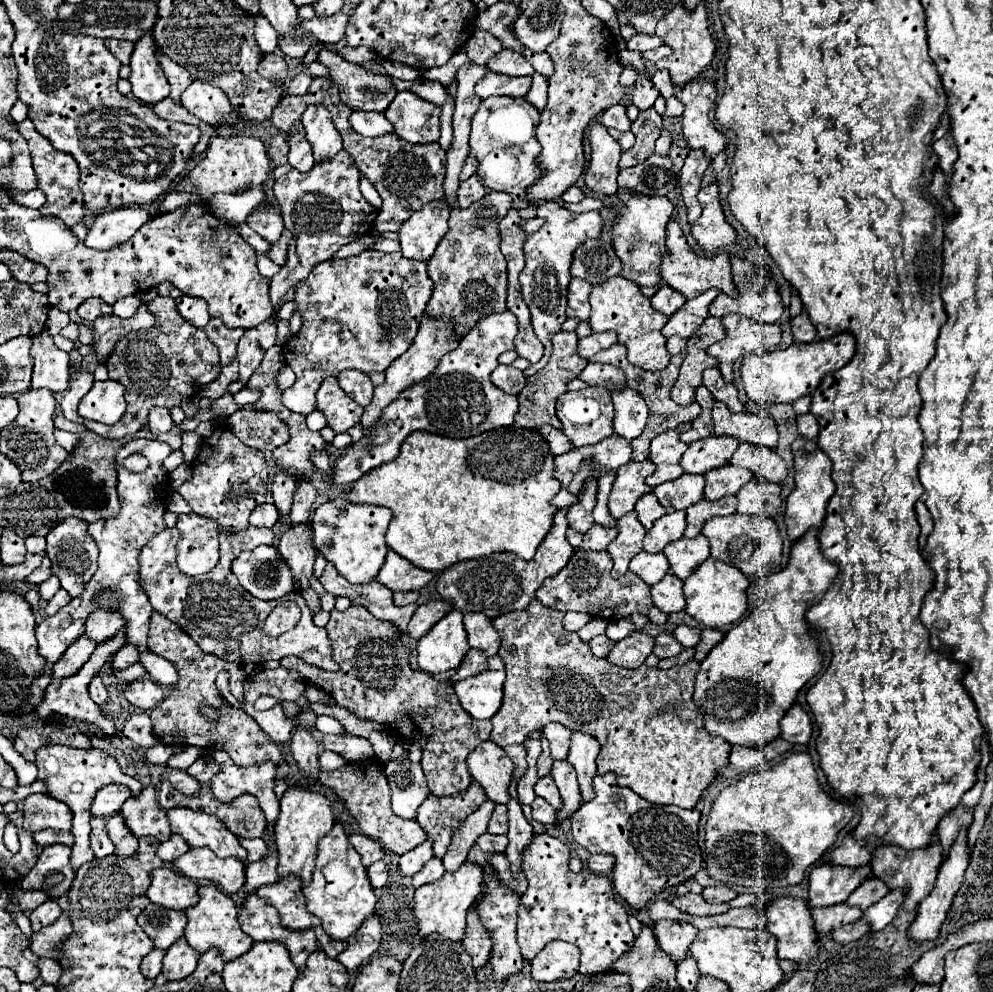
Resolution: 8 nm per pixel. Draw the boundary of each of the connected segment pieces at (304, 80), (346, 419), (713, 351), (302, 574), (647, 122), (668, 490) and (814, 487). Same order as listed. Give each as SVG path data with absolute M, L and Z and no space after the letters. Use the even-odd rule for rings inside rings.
M306 72L296 74L296 76L288 82L288 94L294 94L294 96L304 94L304 92L310 88L310 84L312 84L312 76L310 76L310 74L306 74Z
M334 376L326 378L320 384L320 390L316 394L316 408L326 414L328 426L334 432L346 432L360 420L364 412L362 406L358 406L354 400L346 396L346 392L338 386L338 380Z
M726 314L722 318L726 328L726 338L712 344L708 354L718 358L718 368L726 382L732 382L732 372L736 360L742 360L750 354L766 354L778 348L782 342L780 324L754 322L750 318L742 318L738 314Z
M290 526L280 542L278 550L292 568L296 590L306 590L310 586L310 576L314 572L314 560L318 550L314 548L314 536L310 526Z
M654 108L640 112L636 122L632 122L636 144L630 150L622 152L620 168L628 168L650 158L654 154L654 142L660 136L660 128L662 128L662 116Z
M682 474L672 482L664 482L654 488L658 502L664 508L684 510L704 498L704 476L702 474Z
M796 438L792 444L792 454L794 454L794 470L796 470L796 488L788 496L786 502L786 526L788 526L788 538L794 544L798 538L806 534L806 530L820 530L826 518L826 504L830 496L834 494L834 482L832 482L832 464L830 458L818 450L816 442Z

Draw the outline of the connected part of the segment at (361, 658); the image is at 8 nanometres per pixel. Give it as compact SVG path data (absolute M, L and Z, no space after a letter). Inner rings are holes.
M350 606L344 612L332 610L326 630L334 646L334 660L340 664L338 672L324 672L294 656L282 658L280 666L296 670L306 682L322 688L336 700L338 706L348 708L358 718L380 722L392 728L396 736L408 738L410 742L422 742L424 754L420 764L434 796L452 796L466 790L472 782L472 776L466 768L466 756L478 744L490 740L492 722L466 716L452 684L436 682L430 674L412 670L408 664L410 650L402 644L392 622L374 618L362 606ZM418 716L420 730L416 728Z

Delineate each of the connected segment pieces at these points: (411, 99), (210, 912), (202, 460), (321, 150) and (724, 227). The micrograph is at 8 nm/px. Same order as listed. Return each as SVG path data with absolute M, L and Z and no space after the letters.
M408 90L398 92L384 114L394 124L396 134L408 142L426 144L438 142L440 138L438 106L414 96Z
M202 886L200 888L200 902L196 906L186 908L186 916L188 916L188 926L186 926L184 938L200 954L204 954L210 948L220 948L224 960L228 962L228 960L234 960L234 958L242 956L244 952L248 952L250 946L254 944L254 940L250 940L250 936L240 930L236 904L232 902L230 896L226 896L216 886Z
M218 424L214 428L214 432L202 440L200 444L200 452L196 456L196 460L192 462L192 476L178 488L178 492L182 494L182 498L192 506L192 512L212 518L218 522L220 532L228 530L228 532L240 532L244 528L248 528L248 516L252 514L252 510L264 502L266 498L266 480L268 480L268 472L266 472L266 460L264 454L254 450L254 448L246 448L238 436L234 436L234 432L230 432L230 426L226 424Z
M310 104L302 114L302 124L306 128L308 142L312 144L316 162L332 158L342 150L340 132L334 128L328 108L322 108L322 104Z
M718 182L702 188L698 194L702 206L700 218L692 224L692 236L706 250L714 252L736 240L736 230L726 222L720 200L718 200Z

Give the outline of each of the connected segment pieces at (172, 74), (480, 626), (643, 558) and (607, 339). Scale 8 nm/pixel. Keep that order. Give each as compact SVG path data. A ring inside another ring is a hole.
M156 48L156 52L158 52L158 64L162 66L162 70L164 70L164 74L166 74L168 82L172 86L170 98L174 98L176 102L180 102L180 94L182 94L182 90L188 88L188 84L192 82L192 76L186 72L186 68L182 68L180 64L176 64L168 56L164 56L160 48Z
M466 612L464 614L464 626L468 632L468 642L472 648L480 648L486 652L486 656L494 656L500 648L498 632L484 614L478 612Z
M640 552L630 562L630 572L638 574L648 586L654 586L656 582L660 582L668 574L668 570L670 570L670 564L664 552L660 554Z
M600 332L600 334L590 334L590 336L586 336L586 338L582 338L580 342L578 342L578 352L580 352L580 356L582 358L592 358L596 352L600 352L600 350L606 350L606 348L610 348L610 346L614 346L618 342L618 336L616 336L616 332Z

